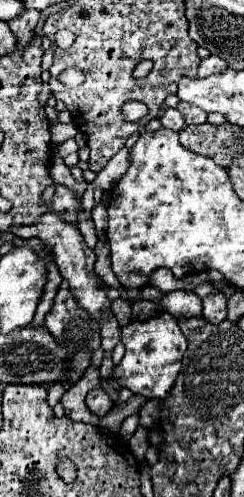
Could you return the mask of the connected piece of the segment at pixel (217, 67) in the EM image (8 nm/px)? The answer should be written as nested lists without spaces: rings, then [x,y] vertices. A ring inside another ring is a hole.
[[[208,55],[200,61],[198,65],[198,77],[206,77],[206,75],[212,75],[212,73],[218,73],[218,71],[224,71],[228,65],[224,59],[216,57],[216,55]]]

